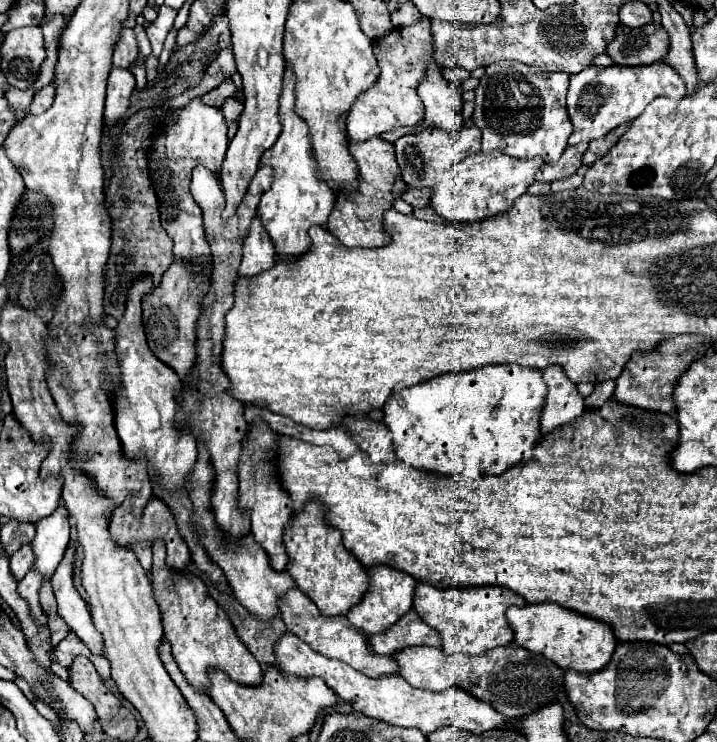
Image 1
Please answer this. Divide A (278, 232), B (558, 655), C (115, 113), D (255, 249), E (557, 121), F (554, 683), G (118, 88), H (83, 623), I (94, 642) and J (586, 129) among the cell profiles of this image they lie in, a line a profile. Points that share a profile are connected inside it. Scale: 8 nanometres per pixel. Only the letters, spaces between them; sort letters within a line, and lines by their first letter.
A
B
C G
D
E
F
H I
J

